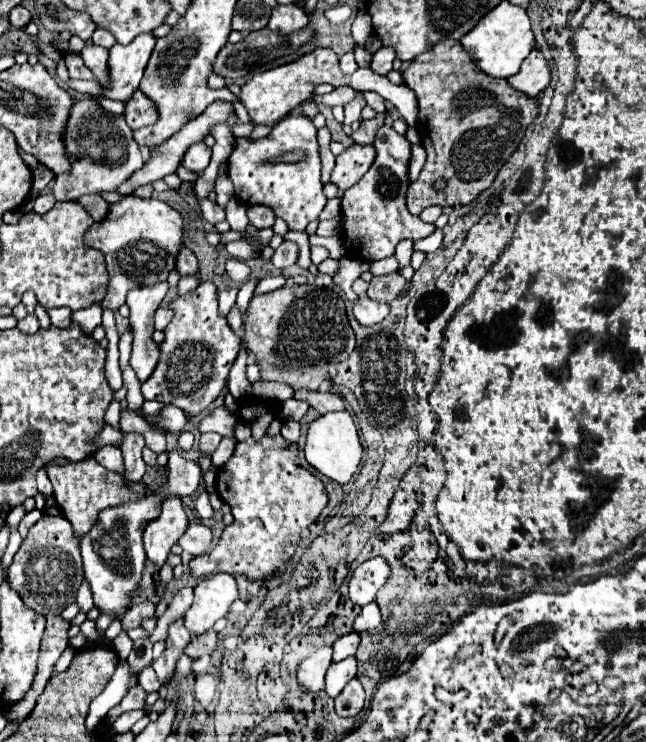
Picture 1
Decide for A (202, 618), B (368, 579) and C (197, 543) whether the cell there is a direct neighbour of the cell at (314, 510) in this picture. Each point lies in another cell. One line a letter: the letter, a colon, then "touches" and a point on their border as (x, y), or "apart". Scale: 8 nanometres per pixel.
A: touches (219, 572)
B: apart
C: touches (205, 552)

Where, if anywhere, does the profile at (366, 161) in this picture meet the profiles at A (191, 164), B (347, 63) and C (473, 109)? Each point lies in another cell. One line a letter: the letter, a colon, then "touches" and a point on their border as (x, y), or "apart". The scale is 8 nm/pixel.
A: apart
B: apart
C: apart

